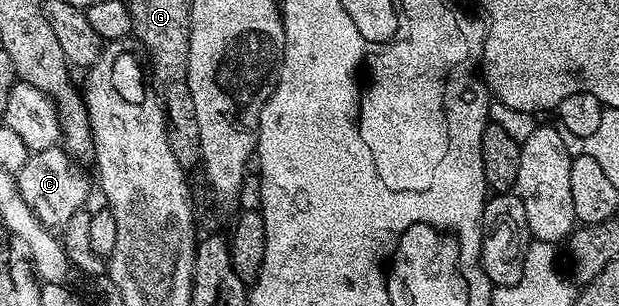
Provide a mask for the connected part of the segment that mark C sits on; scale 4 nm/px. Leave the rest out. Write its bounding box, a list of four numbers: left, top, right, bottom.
[16,146,88,231]

